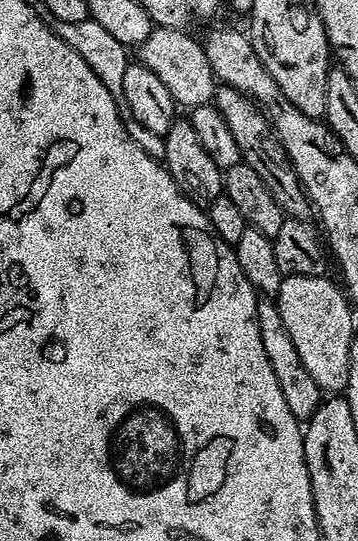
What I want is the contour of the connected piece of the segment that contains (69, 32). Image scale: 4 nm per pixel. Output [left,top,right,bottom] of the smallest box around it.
[51,19,166,162]

